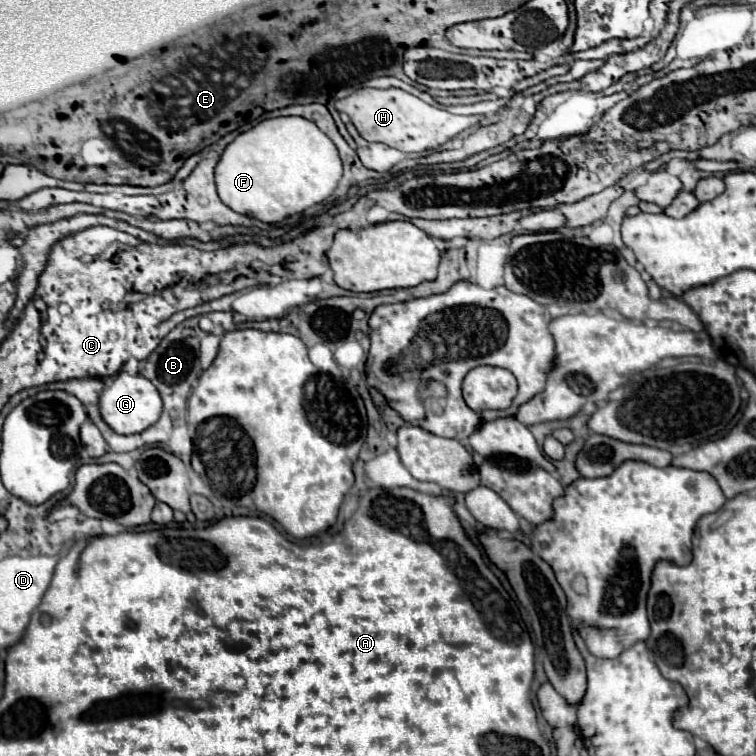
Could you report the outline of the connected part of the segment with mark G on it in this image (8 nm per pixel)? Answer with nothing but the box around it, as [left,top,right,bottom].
[99,372,163,434]

